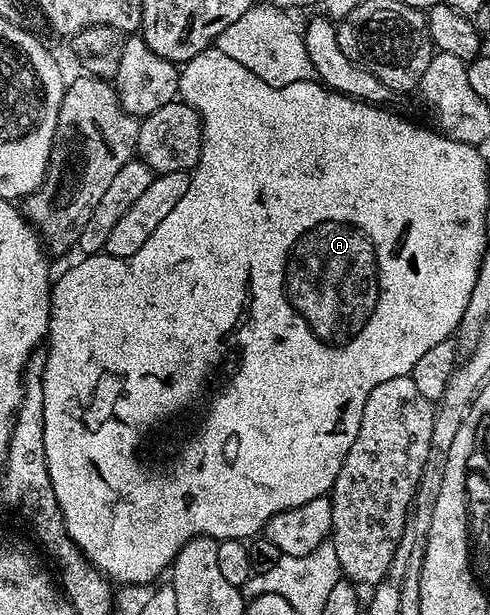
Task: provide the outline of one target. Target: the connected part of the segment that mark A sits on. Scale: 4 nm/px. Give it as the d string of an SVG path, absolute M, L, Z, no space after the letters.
M213 46L213 47L211 47L211 48L207 48L207 49L206 49L206 50L202 50L202 54L194 54L194 58L190 58L190 59L189 59L189 60L188 60L188 61L186 61L186 63L185 63L185 64L184 64L184 65L183 65L183 67L181 67L181 68L180 68L180 91L179 91L179 93L178 93L178 96L179 96L179 99L181 99L181 100L183 100L183 101L184 101L184 103L186 103L186 104L188 104L188 105L189 105L189 106L190 106L190 107L191 107L191 108L193 108L193 110L194 110L194 111L195 111L195 112L198 112L198 113L199 113L199 114L200 114L200 125L201 125L201 126L202 126L202 146L201 146L201 147L200 147L200 161L198 161L198 162L197 162L197 164L196 164L196 166L195 166L195 168L193 168L193 169L191 169L191 172L190 172L190 175L189 175L189 177L188 177L188 189L187 189L187 190L186 190L186 194L182 194L182 199L181 199L181 200L179 200L179 202L178 202L178 206L174 206L174 210L170 210L170 214L166 214L166 218L162 218L162 223L160 223L160 225L159 225L159 226L158 226L158 230L154 230L154 234L150 234L150 238L146 238L146 242L142 242L142 246L138 246L138 250L134 250L134 254L130 254L130 255L129 255L129 256L127 256L127 257L126 257L126 258L114 258L114 257L113 257L113 256L109 256L109 255L107 255L107 254L97 254L97 255L94 255L94 256L84 256L84 257L83 257L83 258L80 258L80 261L78 261L78 262L77 262L77 264L76 264L76 265L74 265L74 266L73 266L73 268L68 268L68 269L66 269L66 270L65 270L65 272L64 272L64 273L62 273L62 274L61 274L61 276L60 276L60 277L58 277L58 278L57 278L57 277L55 277L55 280L54 280L54 283L53 283L53 285L52 285L52 305L51 305L51 306L50 306L50 322L49 322L49 323L48 323L48 335L47 335L47 337L46 337L46 349L47 349L47 348L48 348L48 352L47 352L47 351L46 351L46 355L45 355L45 356L44 356L44 371L43 371L43 373L42 373L42 375L43 375L43 377L44 377L44 381L43 381L43 382L42 382L42 407L43 407L43 410L44 410L44 462L45 462L45 464L47 464L47 466L48 466L48 477L49 477L49 478L50 478L50 482L51 482L51 483L52 483L52 493L53 493L53 494L54 494L54 498L55 498L55 499L56 499L56 505L58 505L58 507L59 507L59 508L60 508L60 519L61 519L61 521L62 521L62 528L63 528L63 531L64 531L64 532L65 532L65 533L66 533L66 535L67 535L67 537L68 537L68 539L69 539L69 540L71 540L71 541L72 541L72 543L73 543L73 544L75 544L75 545L76 545L76 547L77 547L77 549L79 549L79 551L80 551L80 552L81 552L81 553L82 553L82 555L83 555L83 557L84 557L84 559L85 559L85 560L87 560L87 561L88 561L88 563L89 563L89 564L91 564L91 565L92 565L92 567L93 567L93 568L96 568L96 569L98 569L98 570L99 570L99 571L100 571L100 572L103 572L103 573L104 573L104 575L105 575L105 576L107 576L107 577L108 577L108 579L109 579L109 581L112 581L112 582L115 582L115 583L116 583L116 584L117 584L117 585L119 585L119 584L118 584L118 583L120 583L120 584L144 584L144 583L146 583L146 582L147 582L147 580L152 580L152 579L154 579L154 578L155 578L155 576L156 576L156 575L158 575L158 574L159 574L159 572L160 572L160 571L162 571L162 570L163 570L163 568L164 568L164 571L165 571L165 569L167 569L167 568L168 568L168 567L169 567L169 565L171 565L171 563L172 563L172 561L173 561L173 560L175 560L175 558L176 558L176 555L177 555L177 554L178 554L178 550L179 550L179 549L180 549L180 548L181 548L181 547L182 547L182 546L186 546L186 542L190 542L190 541L191 541L191 540L192 540L192 538L193 538L193 536L210 536L210 537L212 537L212 539L213 539L213 540L215 540L215 541L217 541L217 542L219 542L219 541L221 541L221 540L243 540L243 541L247 541L247 540L248 540L248 539L249 539L249 538L252 538L252 537L255 537L255 536L256 536L256 535L257 535L257 534L260 534L260 533L263 533L263 530L264 530L264 528L265 528L265 526L267 526L267 525L268 525L268 519L270 519L270 518L271 518L271 516L273 516L273 515L274 515L274 514L278 514L278 513L279 513L279 512L281 512L281 511L282 511L282 510L290 510L290 509L291 509L291 508L297 508L297 507L298 507L298 506L302 506L302 505L303 505L303 504L305 504L305 503L306 503L306 502L310 502L310 501L311 501L311 500L313 500L313 499L314 499L314 498L318 498L318 497L319 497L319 496L328 496L328 495L329 495L329 493L331 493L331 490L332 490L332 483L334 483L334 482L335 482L335 481L336 481L336 479L337 479L337 478L338 478L338 470L342 470L342 462L343 462L343 461L344 461L344 459L345 459L345 458L346 458L346 454L347 454L347 453L348 453L348 451L349 451L349 450L350 450L350 446L354 446L354 438L358 438L358 426L359 426L359 425L360 425L360 423L361 423L361 422L362 422L362 410L363 410L363 409L364 409L364 407L365 407L365 406L366 406L366 398L367 398L367 397L368 397L368 395L369 395L369 394L370 394L370 390L374 390L374 386L378 386L378 385L379 385L379 384L381 384L381 383L382 383L382 382L390 382L390 378L398 378L398 377L399 377L399 376L406 376L406 375L409 375L409 373L411 373L411 371L412 371L412 367L413 367L413 366L414 366L414 362L418 362L418 358L422 358L422 354L426 354L426 350L430 350L430 346L438 346L438 342L442 342L442 341L443 341L443 340L446 340L446 339L449 339L449 337L451 337L451 336L452 336L452 335L453 335L453 333L455 333L455 332L456 332L456 331L457 331L457 329L459 329L459 327L460 327L460 319L462 319L462 317L463 317L463 316L464 316L464 303L466 303L466 302L470 302L470 289L468 289L468 272L444 272L444 144L436 144L436 138L443 138L443 137L444 137L444 133L443 133L443 132L441 132L441 131L439 131L439 130L428 130L428 131L427 131L427 132L423 132L423 130L422 130L422 129L420 129L420 128L419 128L419 126L418 126L418 125L416 125L416 124L411 124L411 122L410 122L410 121L408 121L408 120L403 120L403 118L402 118L402 117L400 117L400 116L399 116L399 114L398 114L398 113L396 113L396 112L387 112L387 110L386 110L386 109L388 109L388 108L387 108L387 107L384 107L384 106L381 106L381 105L379 105L379 104L369 104L369 103L368 103L368 102L366 102L366 101L362 101L362 100L356 100L356 99L355 99L355 98L354 98L354 97L350 97L350 96L344 96L344 95L343 95L343 94L342 94L342 93L338 93L338 92L334 92L334 91L329 91L329 90L328 90L328 88L326 88L326 87L325 87L325 86L324 86L324 84L322 84L322 83L320 83L320 82L317 82L317 81L316 81L316 80L315 80L315 79L311 79L311 80L302 80L302 81L296 81L296 82L291 82L291 84L290 84L290 85L284 85L284 86L282 86L282 87L281 87L281 88L279 88L279 87L278 87L278 86L274 86L274 85L268 85L268 84L267 84L267 83L266 83L266 82L264 82L264 81L263 81L263 80L262 80L262 78L258 78L258 77L256 77L256 76L255 76L255 74L254 74L254 73L252 73L252 72L251 72L251 71L250 71L250 70L248 70L248 69L247 69L247 68L246 68L246 66L242 66L242 64L241 64L241 62L236 62L236 61L235 61L235 60L234 60L234 59L232 59L232 58L230 58L230 56L229 56L229 55L227 55L227 54L224 54L224 53L223 53L223 52L222 52L222 50L220 50L220 49L218 49L218 48L216 48L216 47L215 47L215 46Z

